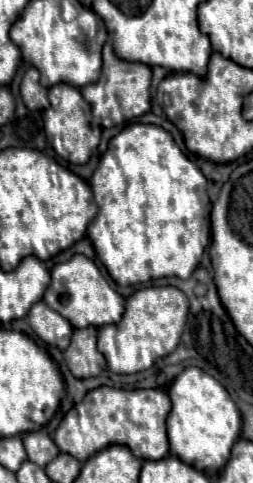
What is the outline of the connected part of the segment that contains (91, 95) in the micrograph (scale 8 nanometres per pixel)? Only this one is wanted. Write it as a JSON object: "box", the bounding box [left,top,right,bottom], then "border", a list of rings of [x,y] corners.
{"box":[81,43,151,128],"border":[[[111,43],[103,47],[103,71],[97,83],[81,89],[82,96],[91,107],[92,119],[103,128],[129,123],[151,109],[151,67],[145,63],[129,63],[113,53]]]}

